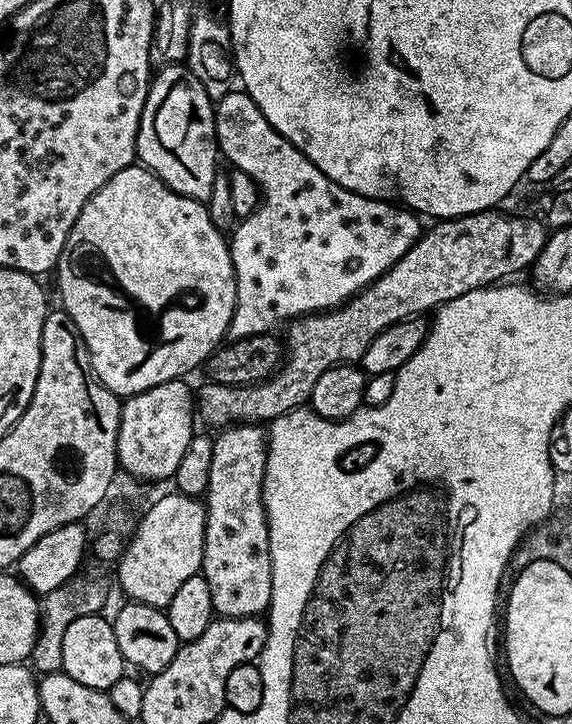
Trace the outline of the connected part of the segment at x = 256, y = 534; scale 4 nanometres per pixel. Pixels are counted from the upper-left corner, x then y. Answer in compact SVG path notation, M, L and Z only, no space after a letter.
M256 422L231 425L213 439L214 459L210 461L210 482L206 493L206 530L202 575L210 586L212 611L221 617L260 616L272 603L272 559L268 541L268 515L264 513L264 471L268 457L265 429Z

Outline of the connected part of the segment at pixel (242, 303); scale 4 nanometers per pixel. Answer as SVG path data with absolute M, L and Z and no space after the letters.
M243 90L230 91L222 99L215 101L214 107L216 110L216 143L219 155L223 159L225 156L233 169L248 174L258 187L259 195L262 197L259 201L259 207L241 219L230 236L232 265L236 275L236 305L232 321L228 327L228 336L232 340L271 333L276 330L280 323L283 325L285 322L291 322L313 312L323 312L340 307L344 301L352 299L357 292L361 292L386 270L390 270L390 266L394 266L394 262L398 262L398 258L402 258L402 254L406 254L406 250L410 250L410 246L416 244L416 239L422 234L422 227L420 228L422 220L417 213L387 200L375 200L369 196L346 190L341 184L334 182L326 174L322 174L322 170L318 170L318 166L314 166L314 162L310 162L310 158L306 158L306 154L302 154L302 150L298 150L289 140L282 138L282 134L278 134L278 130L274 130L274 126L270 126L270 122L266 122L266 114L262 114L262 110L258 110L254 98L250 98L247 92Z

